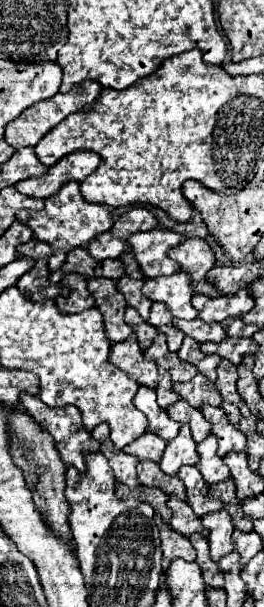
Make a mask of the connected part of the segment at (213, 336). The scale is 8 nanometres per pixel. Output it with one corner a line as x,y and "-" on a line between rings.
194,318
194,320
174,320
174,326
200,344
202,342
222,342
226,338
226,332
224,332
222,324
218,324
218,322
206,324
202,320

